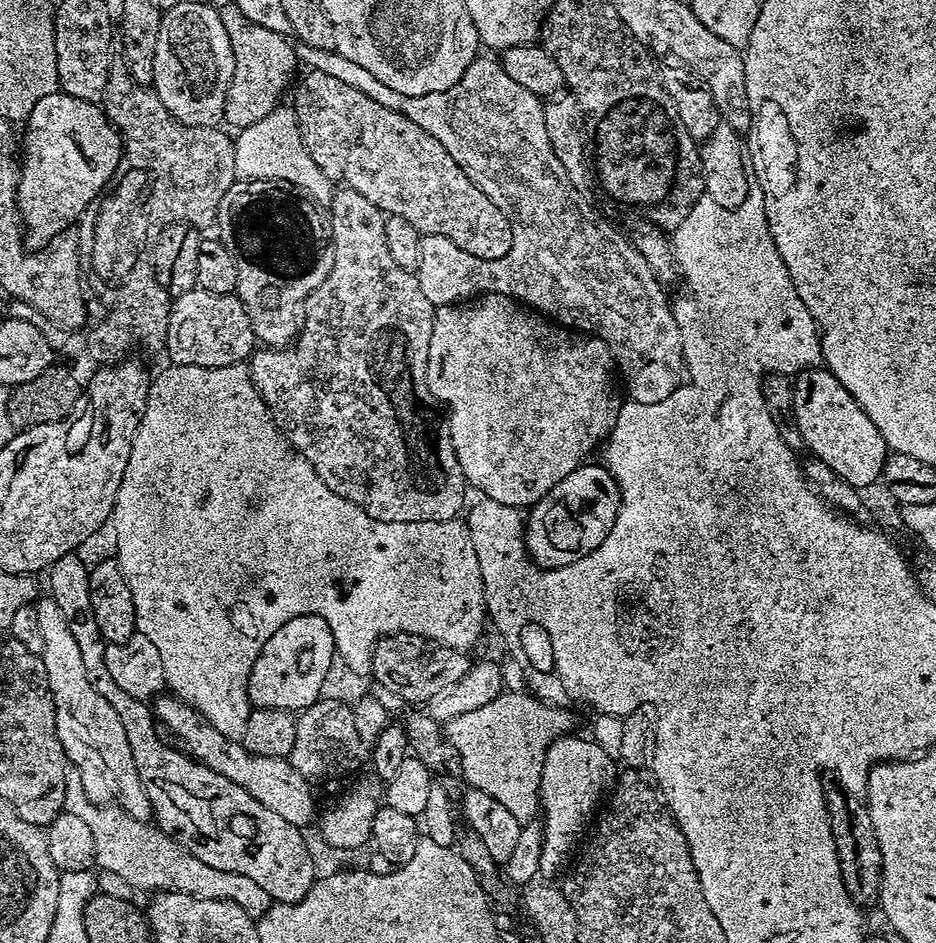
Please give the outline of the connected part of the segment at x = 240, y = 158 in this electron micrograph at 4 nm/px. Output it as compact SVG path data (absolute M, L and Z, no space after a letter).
M277 106L260 121L239 129L238 136L240 137L235 137L234 140L234 170L239 179L279 182L301 193L309 192L312 196L320 196L324 191L329 191L329 180L318 170L318 166L314 166L314 158L310 158L302 146L296 113L291 107Z

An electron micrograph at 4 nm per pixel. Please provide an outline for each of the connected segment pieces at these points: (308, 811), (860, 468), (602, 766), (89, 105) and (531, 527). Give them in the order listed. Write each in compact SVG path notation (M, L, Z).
M161 694L155 697L154 716L159 727L163 731L165 728L177 740L175 743L196 763L204 764L210 771L216 772L222 778L237 784L257 803L266 806L266 810L278 814L278 818L282 818L293 828L300 830L303 829L303 824L308 824L311 820L313 823L318 812L316 800L312 797L313 785L295 772L294 766L287 758L251 756L244 749L243 744L234 740L227 740L222 734L209 728L200 719L199 713L175 694Z
M823 366L803 369L795 373L793 380L796 381L792 384L792 416L805 446L812 451L809 453L851 488L864 490L867 484L876 484L890 449L874 422L866 418L862 406Z
M578 734L559 735L545 752L545 760L541 764L541 780L539 790L539 807L544 814L542 827L542 858L540 859L540 876L559 877L562 872L560 856L566 852L570 843L570 834L583 823L592 808L592 800L600 789L615 785L618 780L618 764L610 754L591 738L583 740Z
M55 91L46 94L46 98L42 98L32 107L32 112L26 117L26 125L24 136L22 132L22 159L18 164L18 179L16 181L16 206L20 215L23 227L26 229L26 244L29 249L40 250L52 243L53 239L65 231L67 224L72 224L84 211L88 208L88 203L95 201L97 197L105 191L106 185L112 179L116 172L116 167L120 161L120 153L122 145L120 142L120 133L117 132L115 126L111 124L104 114L103 107L99 103L91 100L83 100L82 98L74 98L66 95L65 92Z
M585 462L570 474L566 474L566 478L562 478L562 482L558 482L558 486L554 486L554 490L547 492L538 503L531 505L527 513L524 547L528 549L532 563L540 565L541 568L561 568L570 562L578 562L578 558L590 554L590 550L600 545L614 526L620 509L620 488L603 463L592 463Z

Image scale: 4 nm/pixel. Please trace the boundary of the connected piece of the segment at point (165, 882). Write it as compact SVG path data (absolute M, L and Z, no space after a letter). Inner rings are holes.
M80 786L65 789L64 807L67 813L78 817L88 826L91 835L98 832L98 836L104 840L100 842L98 838L92 838L94 858L102 858L100 866L103 871L125 880L132 888L141 888L147 894L181 892L199 900L223 900L227 904L237 904L249 918L259 918L270 905L266 892L250 882L250 878L242 878L233 872L214 870L214 866L198 862L198 858L185 852L151 823L118 814L117 809L112 806L94 805ZM100 844L102 850L99 850Z

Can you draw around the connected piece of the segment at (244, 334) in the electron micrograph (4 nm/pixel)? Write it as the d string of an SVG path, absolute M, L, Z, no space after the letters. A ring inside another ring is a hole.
M196 286L191 292L182 293L171 301L167 311L167 332L163 336L162 346L168 351L168 356L172 359L169 361L173 365L221 368L231 364L244 364L251 357L257 344L258 341L250 326L250 318L246 314L244 303L234 294L219 296Z

